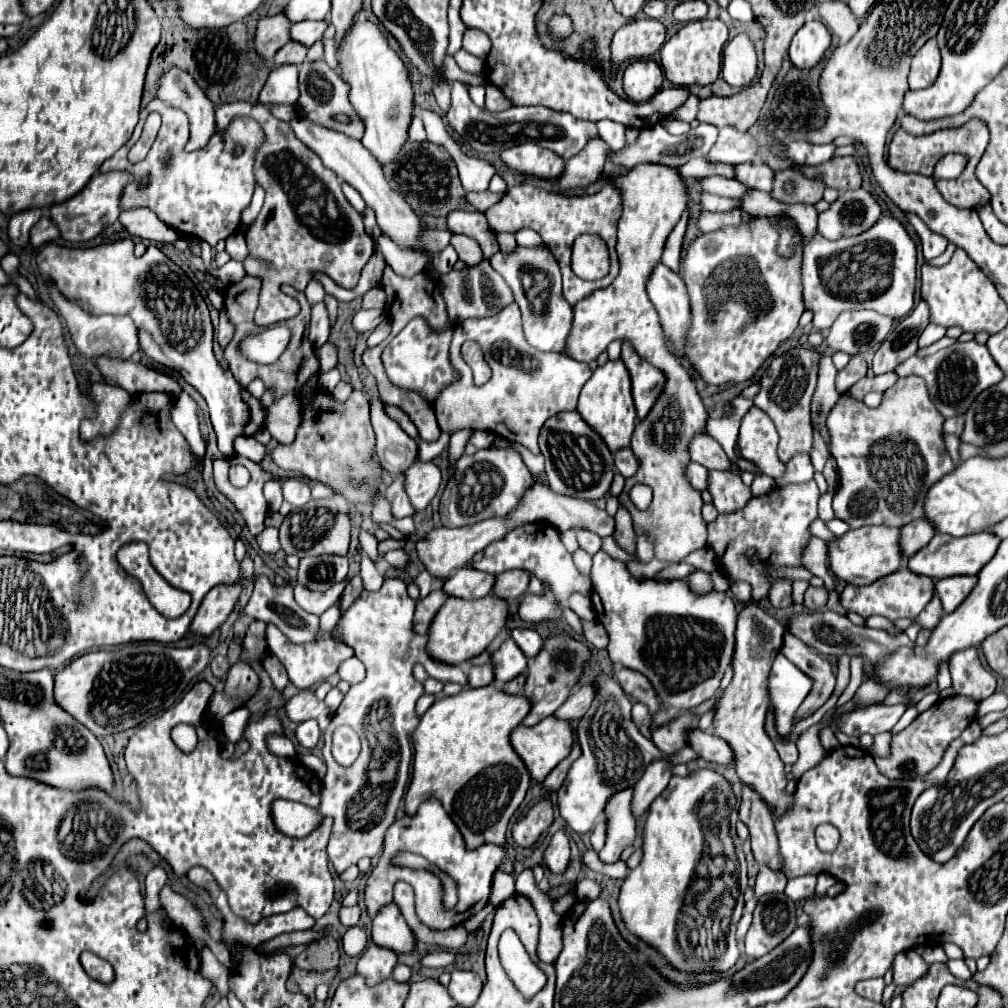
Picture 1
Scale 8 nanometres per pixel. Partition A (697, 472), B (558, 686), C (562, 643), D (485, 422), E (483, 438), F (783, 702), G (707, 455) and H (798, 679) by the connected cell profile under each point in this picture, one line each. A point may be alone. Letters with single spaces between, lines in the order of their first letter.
A
B C
D
E
F H
G

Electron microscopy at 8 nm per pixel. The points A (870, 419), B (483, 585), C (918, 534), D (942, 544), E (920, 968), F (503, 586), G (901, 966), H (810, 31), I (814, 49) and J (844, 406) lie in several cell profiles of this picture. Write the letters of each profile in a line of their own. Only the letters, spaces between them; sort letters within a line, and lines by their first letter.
A J
B
C
D
E G
F
H I

